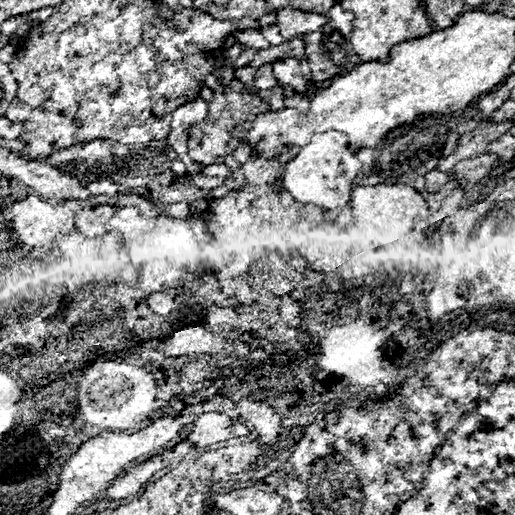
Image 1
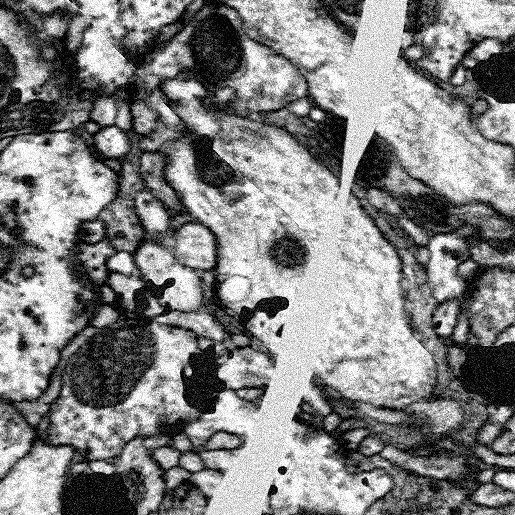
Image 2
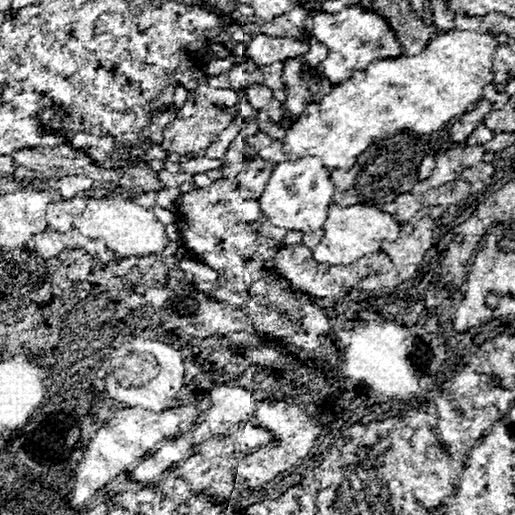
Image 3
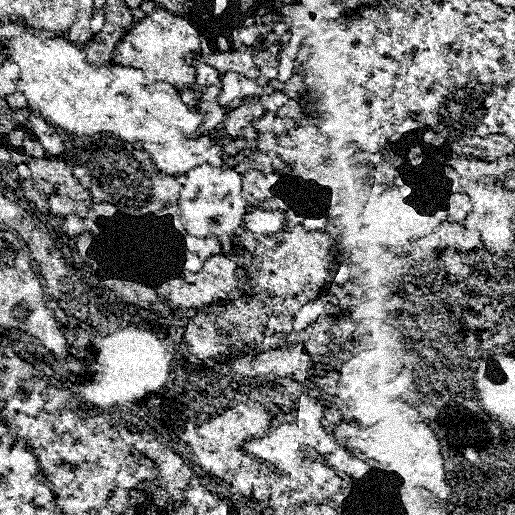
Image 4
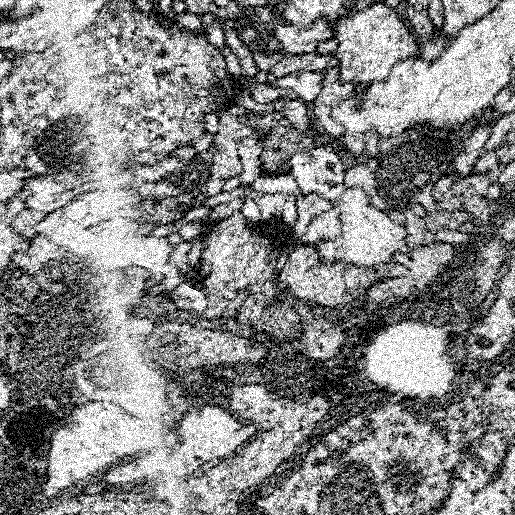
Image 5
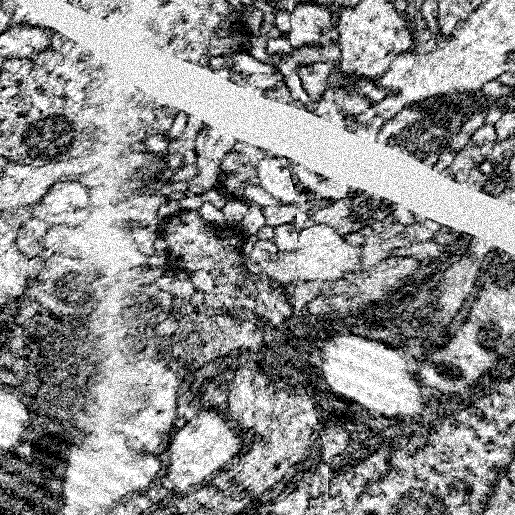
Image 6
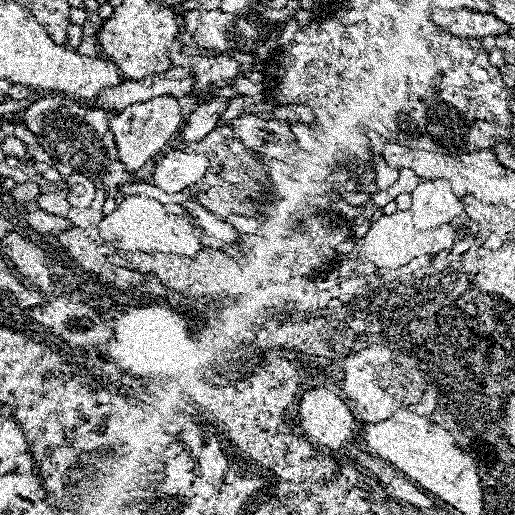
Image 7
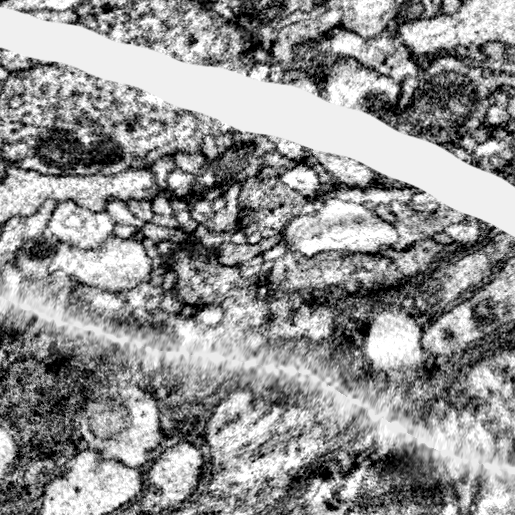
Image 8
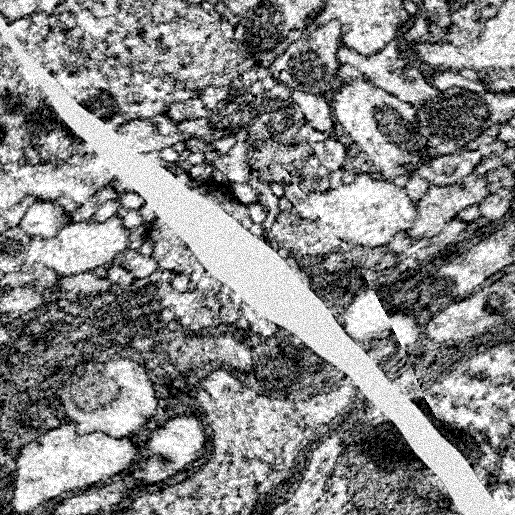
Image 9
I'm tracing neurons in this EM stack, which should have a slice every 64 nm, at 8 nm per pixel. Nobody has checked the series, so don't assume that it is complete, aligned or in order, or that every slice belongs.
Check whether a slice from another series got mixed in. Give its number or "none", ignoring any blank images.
2

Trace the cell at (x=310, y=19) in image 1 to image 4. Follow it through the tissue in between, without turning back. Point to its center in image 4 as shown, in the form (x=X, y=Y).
(x=242, y=62)

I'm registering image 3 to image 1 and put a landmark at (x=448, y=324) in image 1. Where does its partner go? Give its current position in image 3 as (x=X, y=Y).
(x=475, y=331)

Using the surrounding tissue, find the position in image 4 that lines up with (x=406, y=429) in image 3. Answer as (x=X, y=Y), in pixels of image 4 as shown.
(x=106, y=439)

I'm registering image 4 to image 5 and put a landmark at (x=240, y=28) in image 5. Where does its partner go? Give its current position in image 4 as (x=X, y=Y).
(x=286, y=34)

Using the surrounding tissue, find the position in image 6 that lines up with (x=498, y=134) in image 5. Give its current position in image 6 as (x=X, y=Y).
(x=494, y=111)

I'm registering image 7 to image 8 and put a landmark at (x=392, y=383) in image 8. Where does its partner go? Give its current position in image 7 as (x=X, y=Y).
(x=156, y=374)

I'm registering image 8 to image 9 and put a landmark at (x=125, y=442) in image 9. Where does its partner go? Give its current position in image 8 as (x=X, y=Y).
(x=128, y=474)

